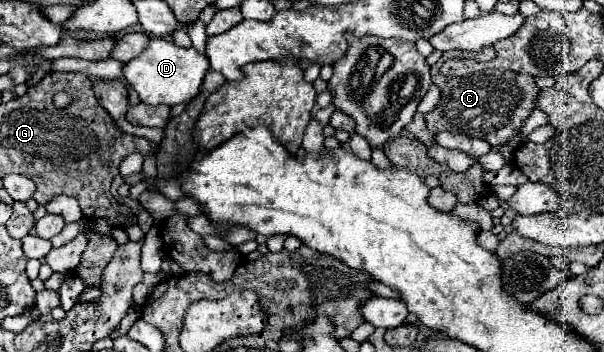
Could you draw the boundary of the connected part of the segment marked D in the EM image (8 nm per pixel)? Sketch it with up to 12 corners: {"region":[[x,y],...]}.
{"region":[[165,38],[125,62],[143,104],[197,96],[209,60]]}

